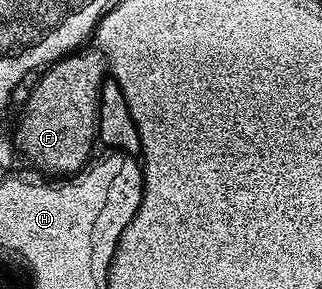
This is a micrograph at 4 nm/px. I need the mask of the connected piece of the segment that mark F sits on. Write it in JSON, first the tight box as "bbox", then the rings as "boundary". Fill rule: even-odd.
{"bbox":[16,49,108,176],"boundary":[[[86,49],[71,52],[53,63],[35,84],[22,110],[22,123],[16,133],[17,149],[21,157],[23,154],[50,176],[77,174],[91,161],[90,149],[96,146],[98,103],[108,67],[101,50]]]}

